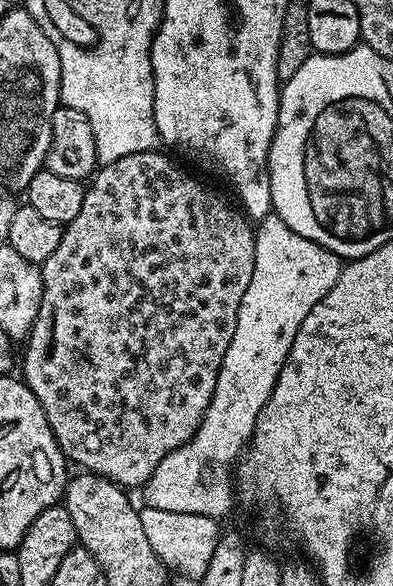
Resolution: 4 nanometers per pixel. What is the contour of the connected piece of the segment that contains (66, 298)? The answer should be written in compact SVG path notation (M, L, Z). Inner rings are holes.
M160 149L130 153L130 157L118 157L118 161L103 164L91 176L84 192L82 210L78 217L74 217L74 221L63 228L58 249L54 249L54 253L50 253L50 257L46 257L40 267L44 286L42 301L38 317L26 340L28 348L25 351L23 348L22 351L23 382L28 384L34 397L38 397L38 405L42 405L42 413L46 413L46 421L65 460L72 465L77 463L80 466L77 468L100 475L125 489L143 488L148 475L158 469L158 461L162 461L162 457L174 453L174 449L186 445L186 441L194 437L210 405L210 397L214 397L214 385L222 369L222 357L226 357L226 349L230 349L230 341L234 337L242 293L246 293L250 277L254 277L256 233L248 216L235 206L228 207L227 201L218 192L211 191L206 184L187 175L175 163L177 160L171 154L168 156L163 153L168 154ZM152 439L156 439L156 455L152 455Z

